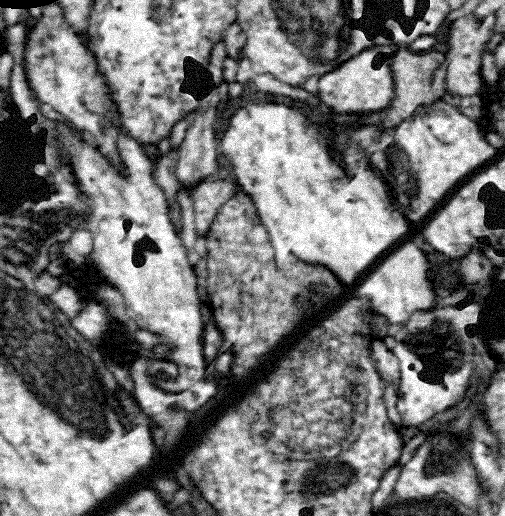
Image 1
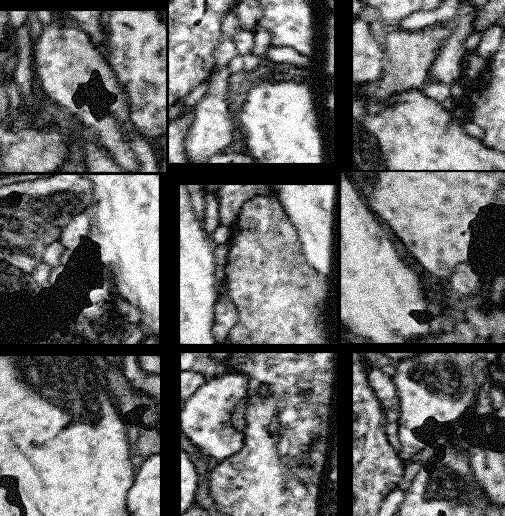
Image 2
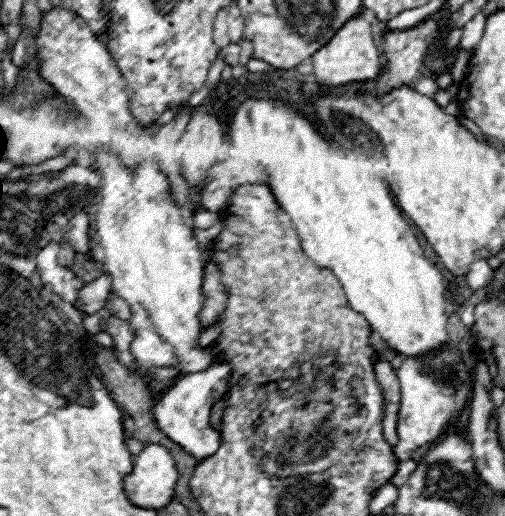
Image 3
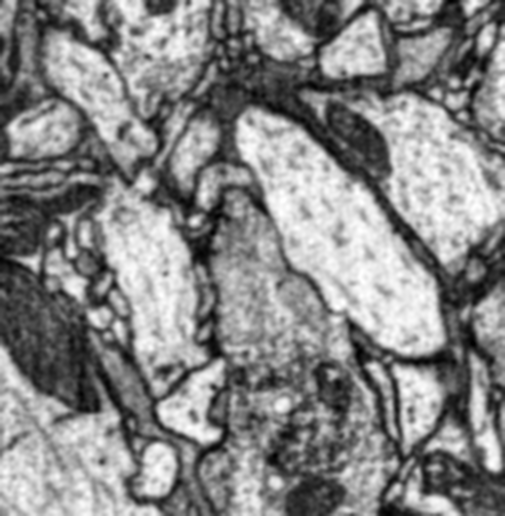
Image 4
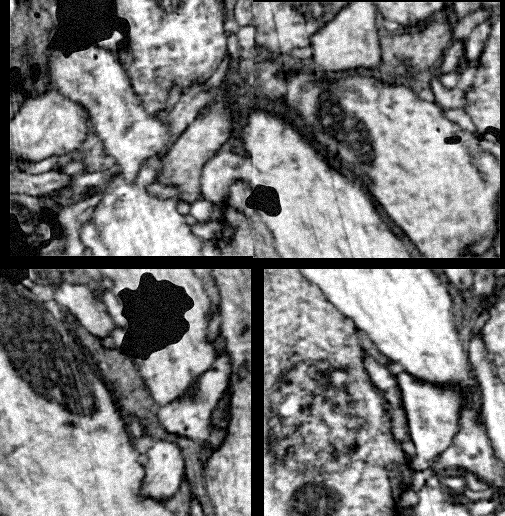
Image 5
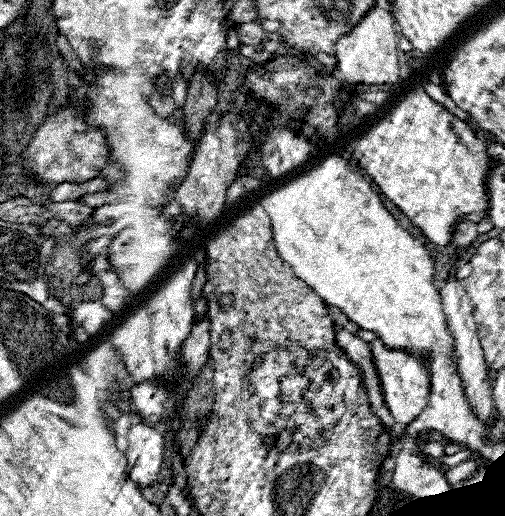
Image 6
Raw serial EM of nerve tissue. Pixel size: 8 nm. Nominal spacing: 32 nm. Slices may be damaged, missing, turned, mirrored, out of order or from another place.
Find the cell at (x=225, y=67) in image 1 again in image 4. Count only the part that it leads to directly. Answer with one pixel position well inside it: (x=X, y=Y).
(x=233, y=45)

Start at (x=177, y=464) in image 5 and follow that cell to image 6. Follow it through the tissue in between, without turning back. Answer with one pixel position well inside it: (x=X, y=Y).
(x=145, y=451)

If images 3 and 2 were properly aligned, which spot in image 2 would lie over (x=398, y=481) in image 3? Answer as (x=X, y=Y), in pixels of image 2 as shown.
(x=404, y=484)

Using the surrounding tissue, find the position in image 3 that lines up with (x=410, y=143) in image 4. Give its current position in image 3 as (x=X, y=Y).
(x=404, y=138)

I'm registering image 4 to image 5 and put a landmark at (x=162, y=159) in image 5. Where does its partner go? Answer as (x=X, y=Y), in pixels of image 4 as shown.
(x=159, y=166)

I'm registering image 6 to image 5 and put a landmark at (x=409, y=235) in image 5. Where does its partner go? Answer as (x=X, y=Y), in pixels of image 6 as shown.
(x=404, y=213)

